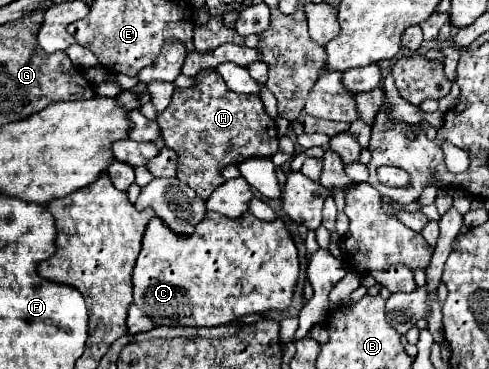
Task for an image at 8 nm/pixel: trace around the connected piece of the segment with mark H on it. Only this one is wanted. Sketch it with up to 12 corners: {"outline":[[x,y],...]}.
{"outline":[[212,69],[158,115],[176,177],[206,201],[224,167],[278,151],[260,95]]}

